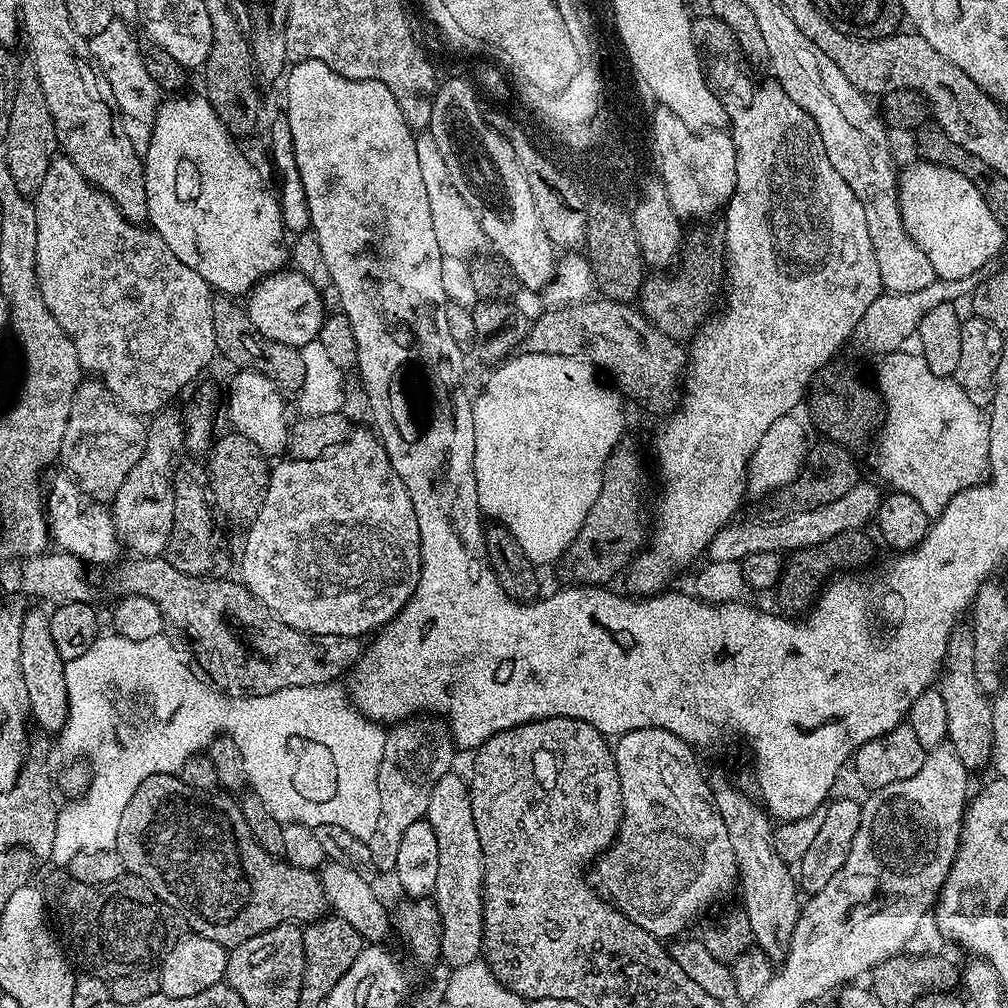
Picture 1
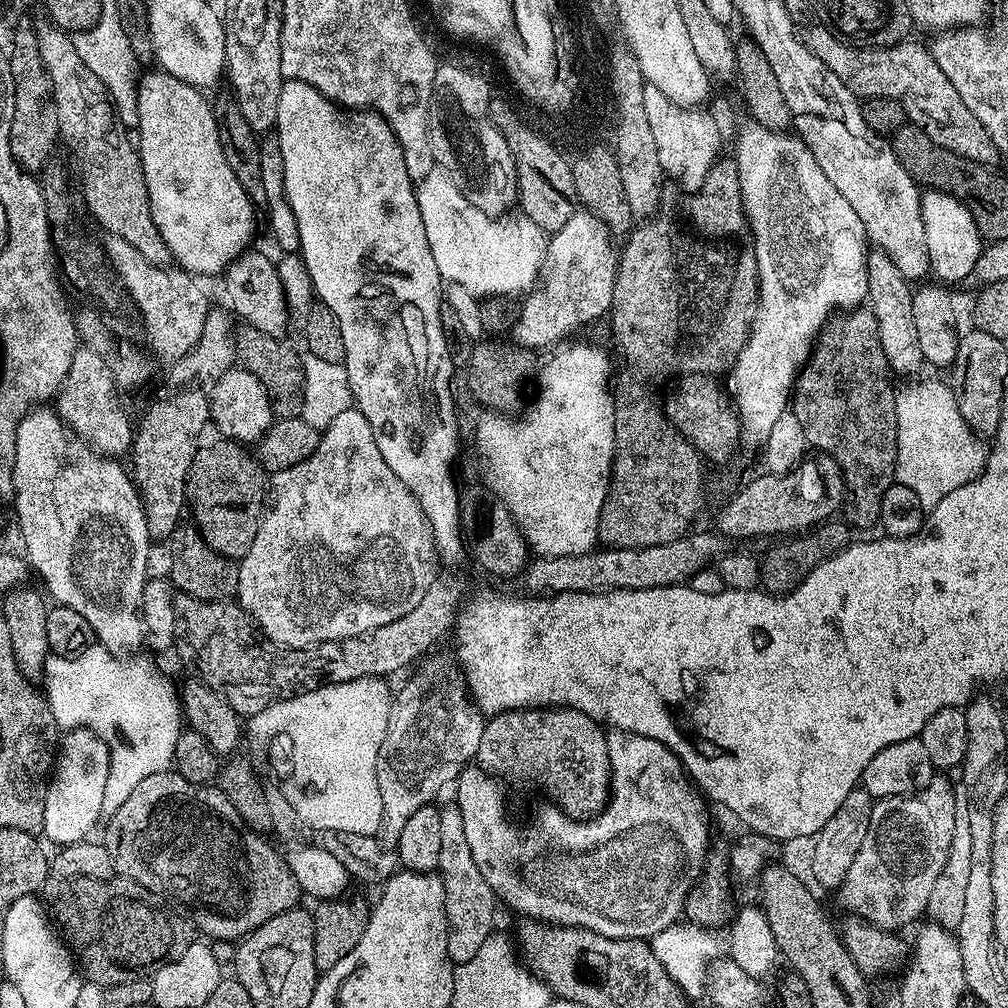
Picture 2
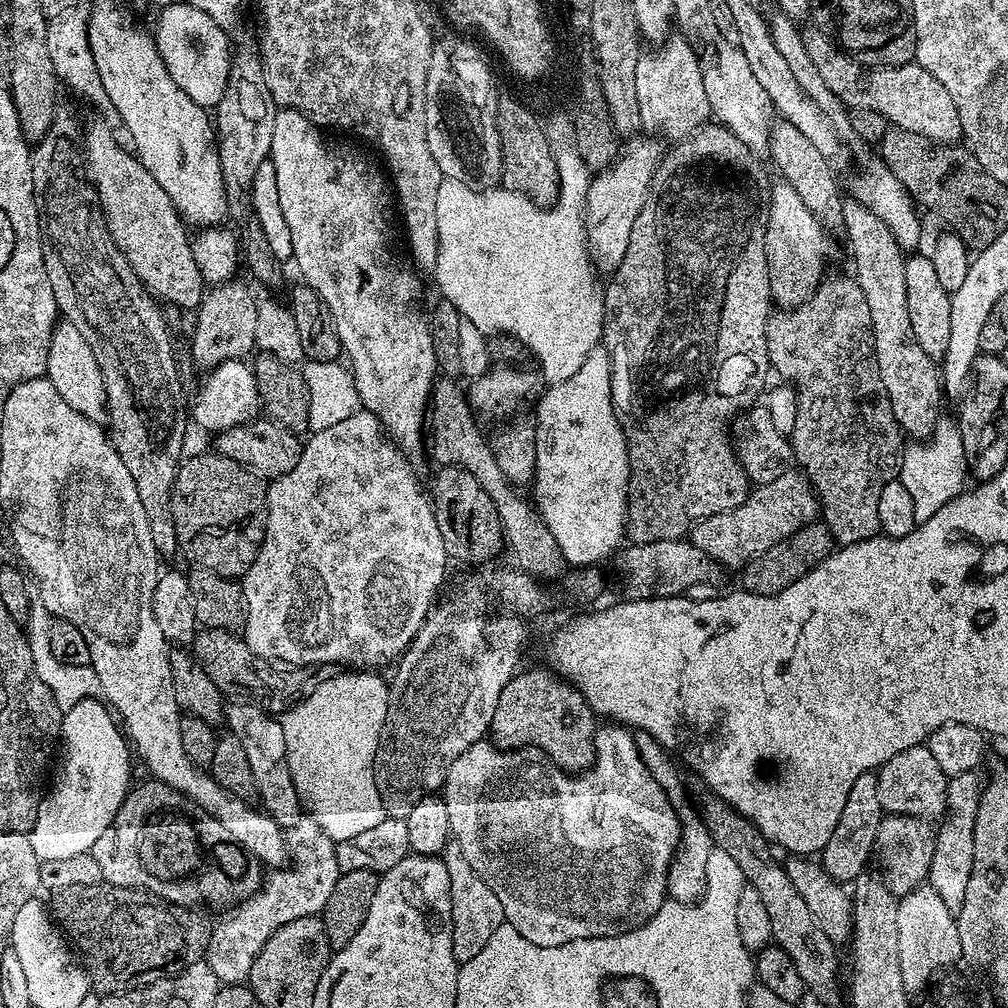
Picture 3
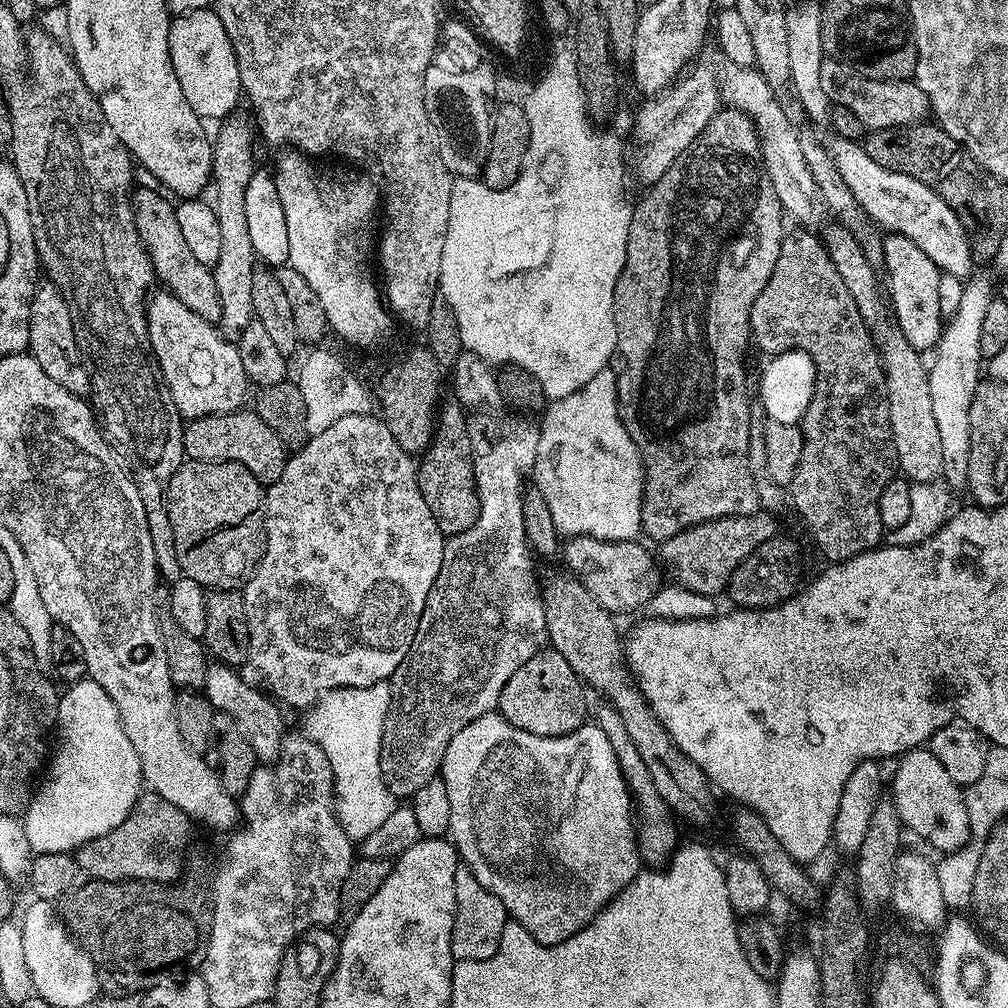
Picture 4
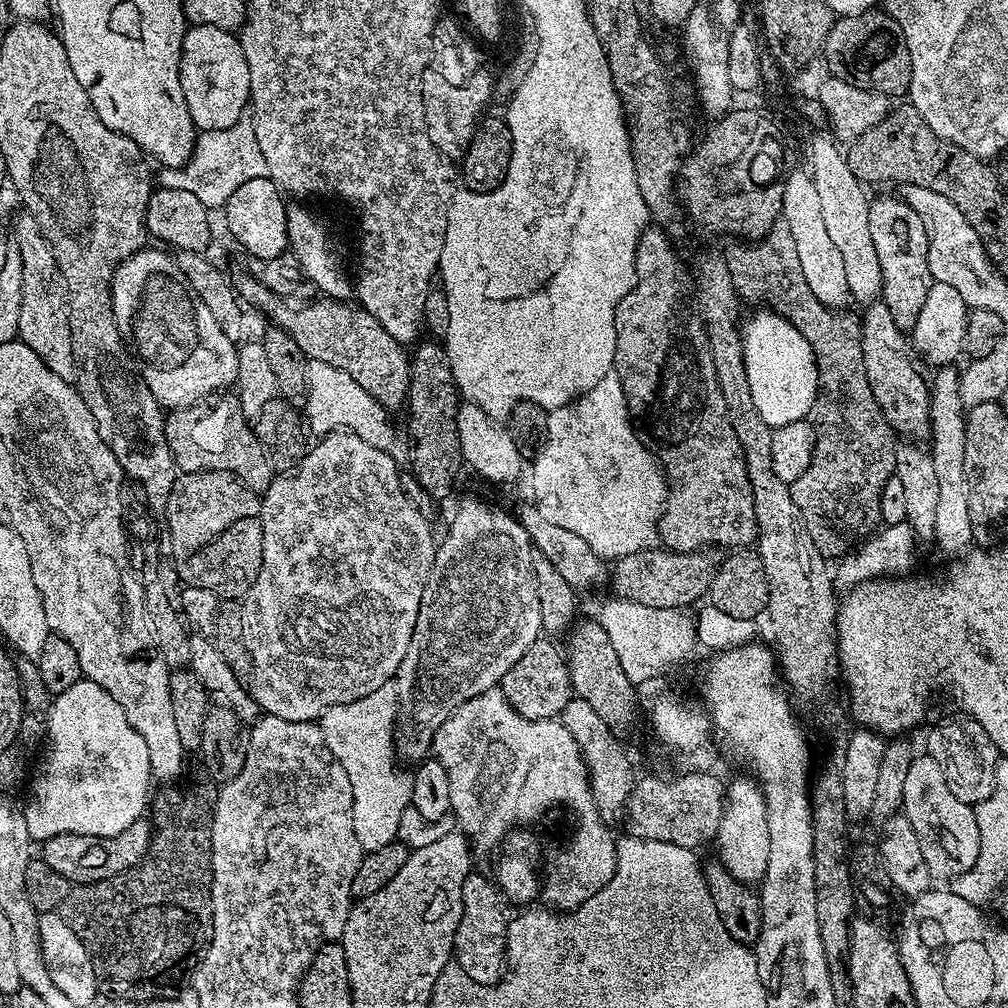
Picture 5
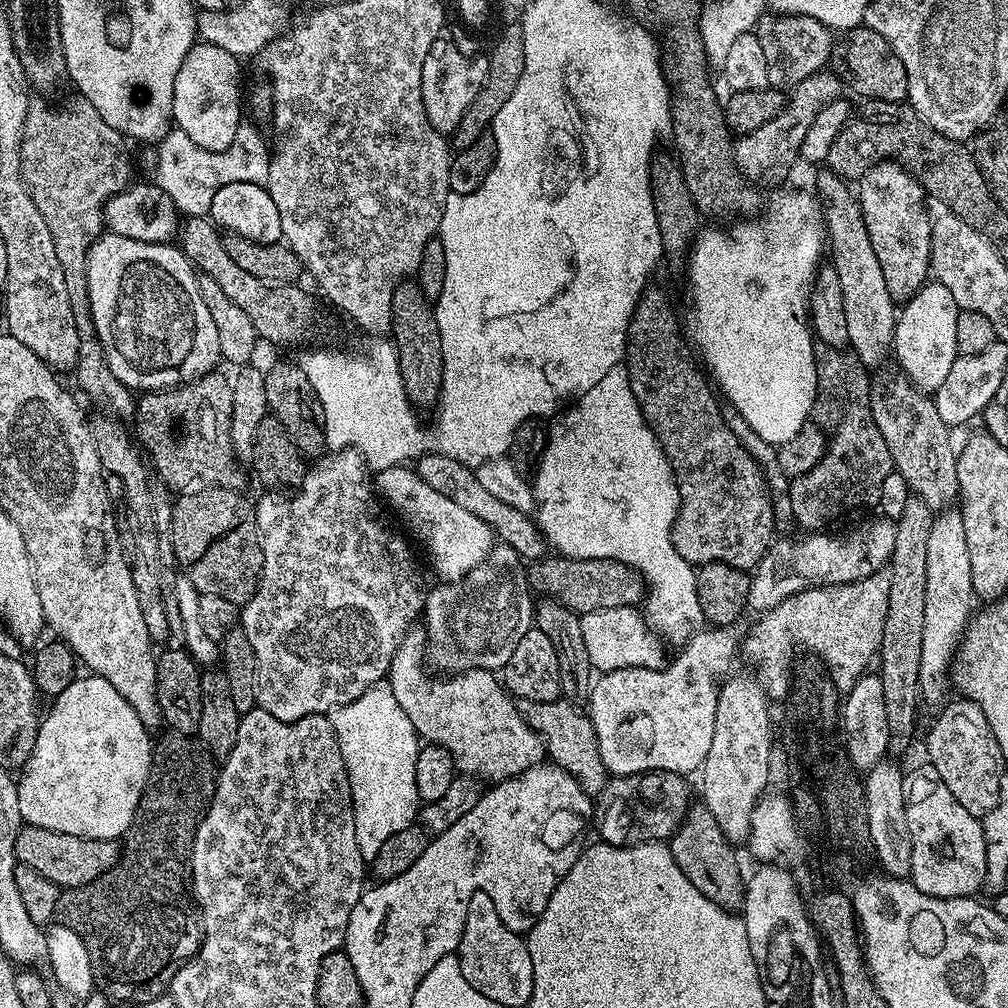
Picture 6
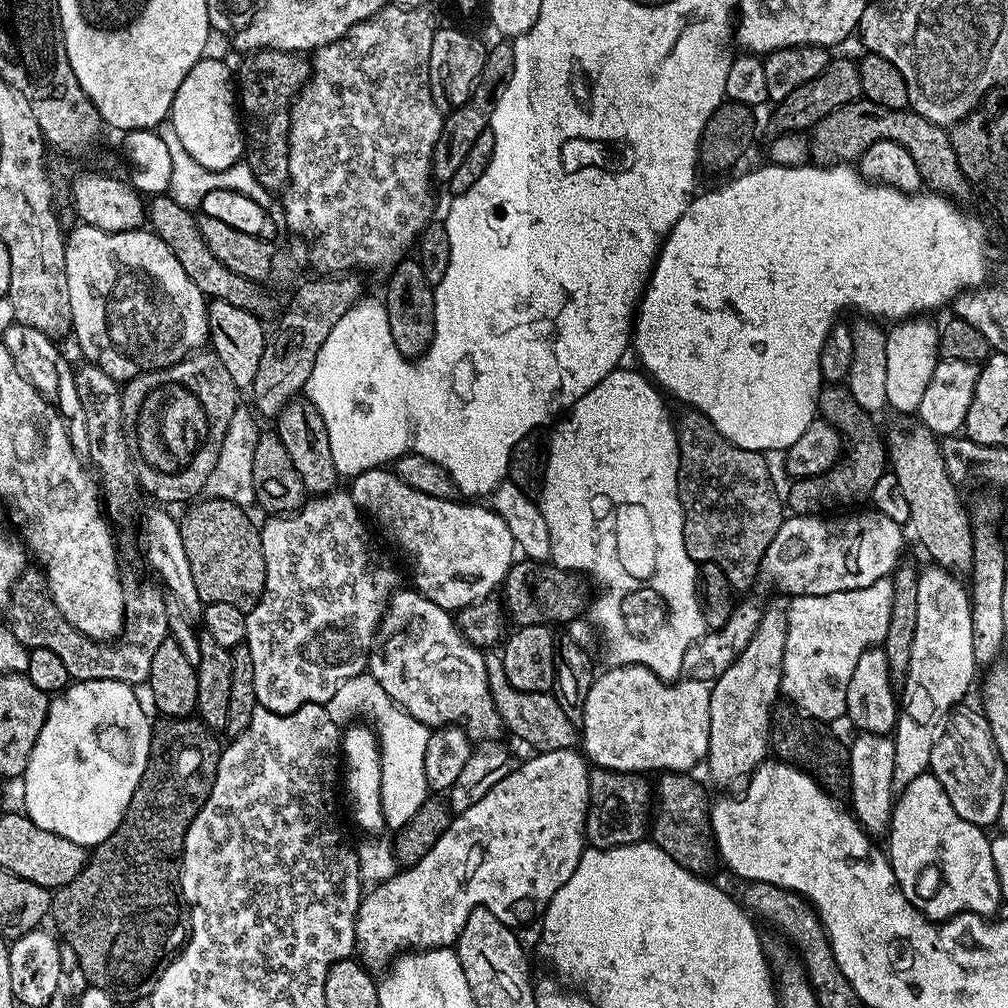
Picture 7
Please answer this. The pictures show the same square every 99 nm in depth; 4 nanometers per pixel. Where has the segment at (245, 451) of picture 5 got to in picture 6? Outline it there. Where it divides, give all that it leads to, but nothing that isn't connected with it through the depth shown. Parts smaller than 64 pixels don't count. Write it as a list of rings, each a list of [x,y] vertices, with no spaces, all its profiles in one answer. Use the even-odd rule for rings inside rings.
[[[213,370],[198,377],[197,380],[189,380],[188,383],[175,388],[166,388],[160,391],[148,390],[144,396],[135,401],[134,421],[136,420],[136,432],[138,444],[146,453],[151,467],[160,475],[160,480],[180,496],[189,496],[195,492],[201,492],[207,488],[243,489],[244,472],[239,468],[236,451],[232,449],[230,438],[230,422],[232,421],[232,385],[229,377],[219,376],[219,371]]]

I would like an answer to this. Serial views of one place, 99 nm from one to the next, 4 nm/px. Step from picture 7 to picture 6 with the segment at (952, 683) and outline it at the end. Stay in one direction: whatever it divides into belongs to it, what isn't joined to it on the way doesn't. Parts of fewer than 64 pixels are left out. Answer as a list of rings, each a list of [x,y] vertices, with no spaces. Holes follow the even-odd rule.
[[[948,510],[933,519],[930,542],[926,542],[926,614],[922,622],[918,666],[918,688],[923,703],[940,706],[949,695],[950,669],[964,636],[964,629],[968,627],[968,621],[973,615],[972,604],[974,597],[966,530],[962,527],[959,511]]]

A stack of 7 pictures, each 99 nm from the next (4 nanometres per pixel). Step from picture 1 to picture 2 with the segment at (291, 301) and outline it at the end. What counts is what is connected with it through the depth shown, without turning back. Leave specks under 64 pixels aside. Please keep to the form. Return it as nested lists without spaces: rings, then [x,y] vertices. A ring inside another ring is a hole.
[[[245,250],[237,256],[222,273],[224,292],[228,295],[227,307],[237,317],[240,316],[247,327],[262,330],[262,334],[283,337],[284,331],[290,328],[288,303],[284,297],[284,287],[276,269],[273,257],[263,256],[260,252]]]

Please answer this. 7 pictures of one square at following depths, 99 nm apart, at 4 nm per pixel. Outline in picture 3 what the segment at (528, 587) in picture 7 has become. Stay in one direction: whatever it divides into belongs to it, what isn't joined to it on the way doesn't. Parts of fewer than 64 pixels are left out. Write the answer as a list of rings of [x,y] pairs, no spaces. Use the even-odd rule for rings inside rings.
[[[789,468],[773,482],[759,484],[751,489],[741,506],[710,515],[693,525],[690,539],[705,556],[718,561],[722,566],[730,568],[731,565],[739,569],[741,564],[765,553],[778,542],[782,542],[783,538],[813,523],[818,515],[819,501],[811,484],[799,469]]]

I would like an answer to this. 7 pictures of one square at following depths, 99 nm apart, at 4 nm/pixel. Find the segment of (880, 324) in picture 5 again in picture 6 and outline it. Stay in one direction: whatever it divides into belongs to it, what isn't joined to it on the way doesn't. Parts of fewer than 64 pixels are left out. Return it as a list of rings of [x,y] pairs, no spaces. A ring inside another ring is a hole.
[[[899,379],[873,391],[874,422],[878,422],[878,430],[882,430],[886,446],[890,446],[893,469],[906,478],[915,499],[933,510],[947,509],[957,503],[960,495],[956,469],[958,452],[955,447],[952,449],[950,425],[942,422],[936,401],[929,393],[913,388],[907,379]]]

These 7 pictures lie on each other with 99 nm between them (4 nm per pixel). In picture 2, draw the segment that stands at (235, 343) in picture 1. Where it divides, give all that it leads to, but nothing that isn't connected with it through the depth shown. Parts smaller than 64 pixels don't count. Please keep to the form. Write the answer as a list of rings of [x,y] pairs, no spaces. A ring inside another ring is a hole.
[[[247,326],[237,327],[234,332],[234,339],[239,367],[245,368],[250,374],[254,374],[254,378],[258,378],[258,382],[262,382],[262,386],[268,392],[268,397],[272,403],[273,417],[285,420],[286,418],[299,416],[302,410],[302,402],[304,401],[304,361],[301,353],[299,351],[296,353],[287,344],[287,339],[271,336],[270,334],[262,334],[262,330],[254,330]]]

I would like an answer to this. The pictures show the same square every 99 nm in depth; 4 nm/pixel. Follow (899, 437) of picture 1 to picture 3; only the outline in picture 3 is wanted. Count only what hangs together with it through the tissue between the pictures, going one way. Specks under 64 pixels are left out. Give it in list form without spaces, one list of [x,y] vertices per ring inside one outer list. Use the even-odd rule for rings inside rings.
[[[947,418],[941,419],[933,427],[931,436],[923,442],[912,442],[904,449],[904,460],[900,463],[898,479],[906,490],[916,488],[914,512],[924,512],[926,518],[934,514],[934,510],[942,510],[946,502],[950,502],[959,492],[965,491],[964,479],[969,479],[970,469],[966,462],[966,454],[962,450],[962,434],[955,423]]]

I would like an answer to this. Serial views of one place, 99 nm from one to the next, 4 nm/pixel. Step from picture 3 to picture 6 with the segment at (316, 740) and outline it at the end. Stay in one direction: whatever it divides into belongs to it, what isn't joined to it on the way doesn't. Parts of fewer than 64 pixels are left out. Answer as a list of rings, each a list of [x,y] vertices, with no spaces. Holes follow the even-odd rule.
[[[387,682],[374,685],[357,700],[335,709],[330,719],[352,787],[358,850],[370,862],[390,834],[413,827],[417,819],[422,801],[418,782],[414,782],[414,766],[418,766],[422,740],[414,730],[414,722],[406,718],[406,710],[398,706],[398,698],[394,698]]]

